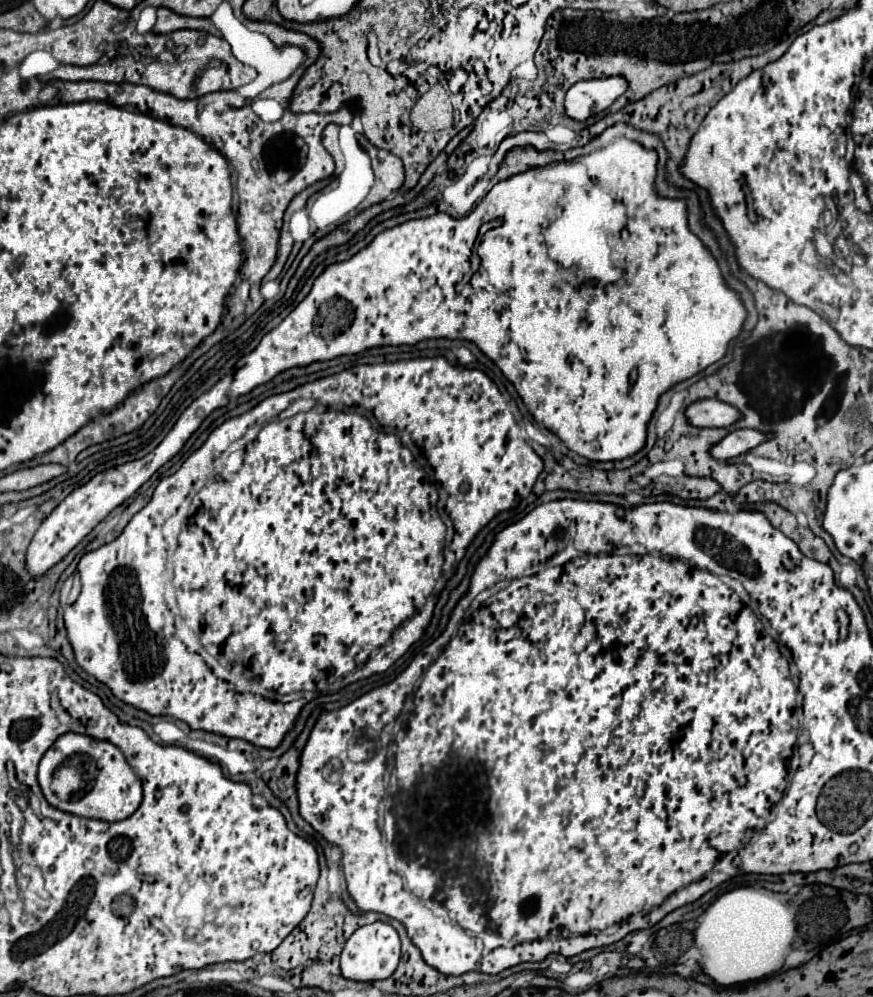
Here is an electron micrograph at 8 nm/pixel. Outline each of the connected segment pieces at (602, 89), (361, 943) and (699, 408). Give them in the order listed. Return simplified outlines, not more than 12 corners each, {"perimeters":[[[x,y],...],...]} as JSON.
{"perimeters":[[[624,77],[578,81],[566,93],[566,115],[586,121],[626,89]],[[390,923],[360,927],[344,945],[350,981],[394,973],[400,937]],[[718,399],[686,407],[694,427],[730,427],[738,411]]]}

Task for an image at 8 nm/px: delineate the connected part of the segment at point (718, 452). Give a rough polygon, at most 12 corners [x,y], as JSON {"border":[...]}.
{"border":[[754,429],[730,431],[712,445],[714,459],[738,457],[766,435]]}

